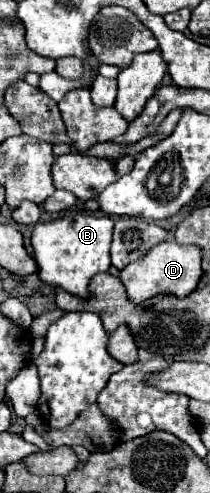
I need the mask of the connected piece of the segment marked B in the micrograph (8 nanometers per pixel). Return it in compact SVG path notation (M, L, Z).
M69 210L61 218L55 218L51 222L39 222L33 228L31 236L33 258L39 264L39 278L47 284L67 290L73 296L87 298L89 280L99 272L107 272L111 266L111 234L113 218L105 214L91 214L85 210Z

